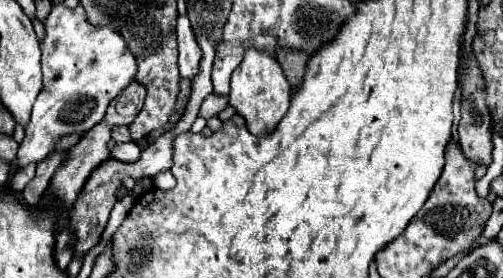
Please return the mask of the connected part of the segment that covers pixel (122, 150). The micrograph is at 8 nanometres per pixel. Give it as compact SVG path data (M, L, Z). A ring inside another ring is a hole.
M130 141L130 143L118 143L110 151L110 157L116 159L116 161L122 161L122 163L134 163L140 157L140 147L134 141Z

